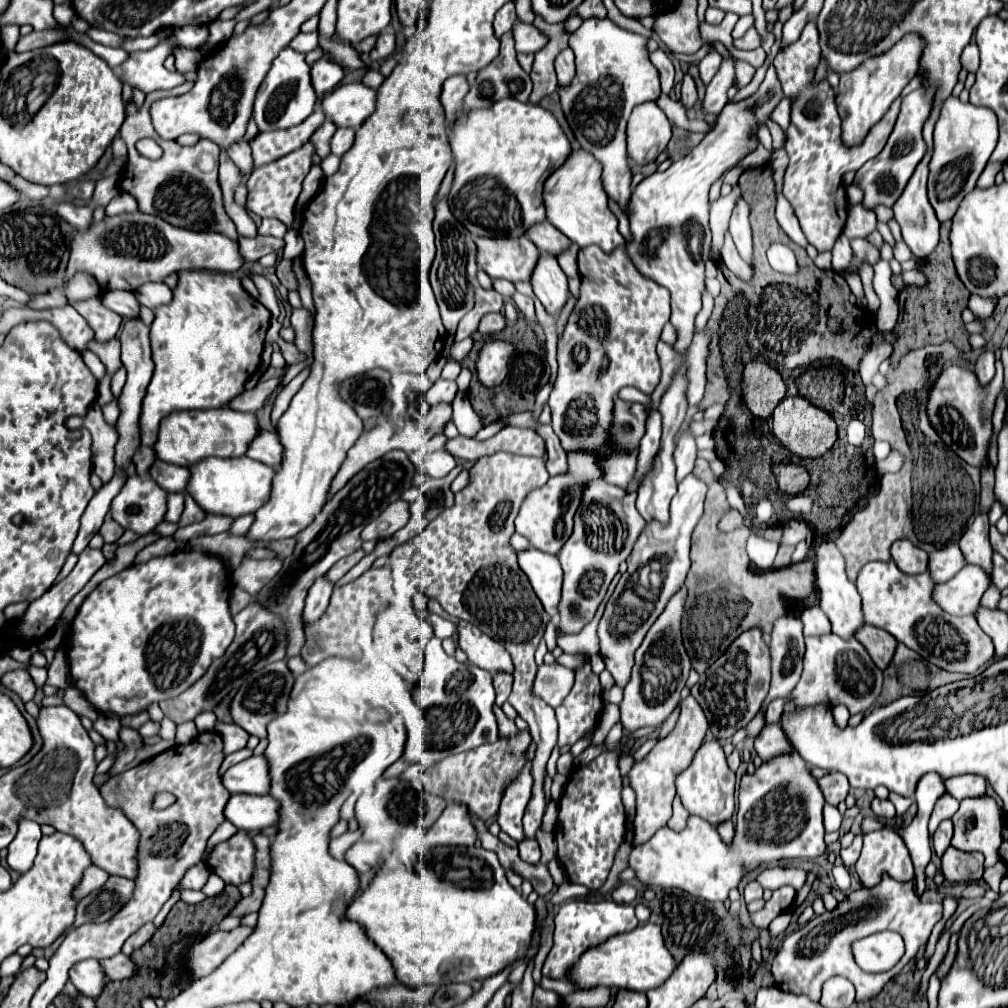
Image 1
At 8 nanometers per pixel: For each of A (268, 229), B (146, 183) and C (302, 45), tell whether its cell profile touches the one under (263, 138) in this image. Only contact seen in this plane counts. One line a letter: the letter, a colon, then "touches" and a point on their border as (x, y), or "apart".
A: apart
B: apart
C: apart

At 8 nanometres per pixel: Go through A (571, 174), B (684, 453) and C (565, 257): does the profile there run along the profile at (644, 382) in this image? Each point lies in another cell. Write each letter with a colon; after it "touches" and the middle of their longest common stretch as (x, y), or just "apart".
A: touches (602, 248)
B: apart
C: touches (577, 263)

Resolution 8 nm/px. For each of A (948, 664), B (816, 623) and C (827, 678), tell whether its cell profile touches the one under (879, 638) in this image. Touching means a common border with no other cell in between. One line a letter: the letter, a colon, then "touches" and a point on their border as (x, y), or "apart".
A: touches (882, 629)
B: apart
C: touches (868, 653)

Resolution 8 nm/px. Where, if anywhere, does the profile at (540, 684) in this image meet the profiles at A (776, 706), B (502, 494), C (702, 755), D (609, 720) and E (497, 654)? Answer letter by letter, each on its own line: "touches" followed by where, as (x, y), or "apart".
A: apart
B: touches (536, 696)
C: apart
D: apart
E: apart

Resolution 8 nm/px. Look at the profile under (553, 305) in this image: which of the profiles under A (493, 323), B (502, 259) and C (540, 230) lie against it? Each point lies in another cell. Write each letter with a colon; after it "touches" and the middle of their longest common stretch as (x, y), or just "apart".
A: apart
B: touches (535, 265)
C: touches (548, 252)

